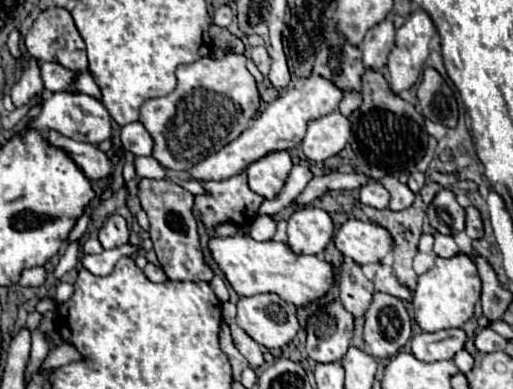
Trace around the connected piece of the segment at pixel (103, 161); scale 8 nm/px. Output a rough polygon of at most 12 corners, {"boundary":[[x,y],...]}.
{"boundary":[[40,130],[48,144],[64,150],[86,178],[106,180],[112,160],[96,146],[72,142],[56,130]]}

